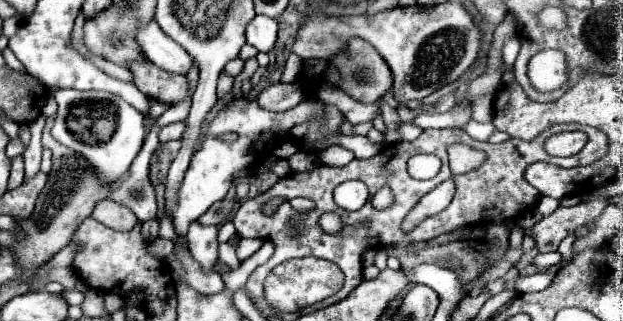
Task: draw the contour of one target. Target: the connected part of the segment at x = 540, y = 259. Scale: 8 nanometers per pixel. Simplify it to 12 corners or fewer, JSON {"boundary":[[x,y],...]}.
{"boundary":[[538,253],[534,257],[534,265],[558,265],[562,255]]}

